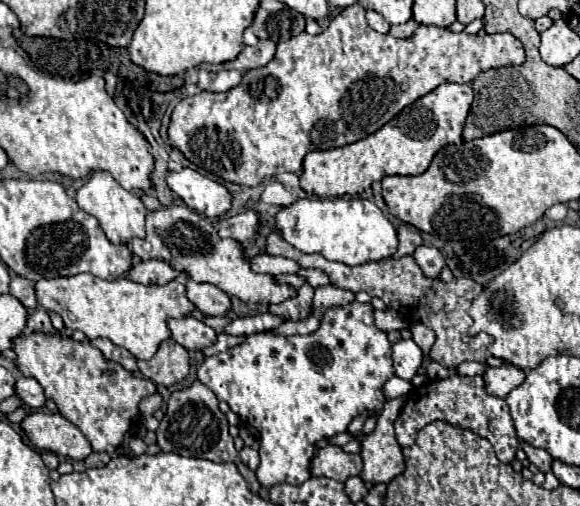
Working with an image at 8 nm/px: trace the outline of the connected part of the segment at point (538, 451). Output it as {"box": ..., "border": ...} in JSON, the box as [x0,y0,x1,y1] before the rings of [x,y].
{"box":[520,440,552,472],"border":[[[520,440],[520,446],[522,446],[522,450],[526,452],[528,460],[530,460],[532,464],[536,464],[536,466],[538,466],[542,472],[548,472],[548,470],[550,470],[552,456],[550,456],[546,450],[542,450],[542,448],[534,448],[532,444],[528,444],[528,442],[522,442],[522,440]]]}

